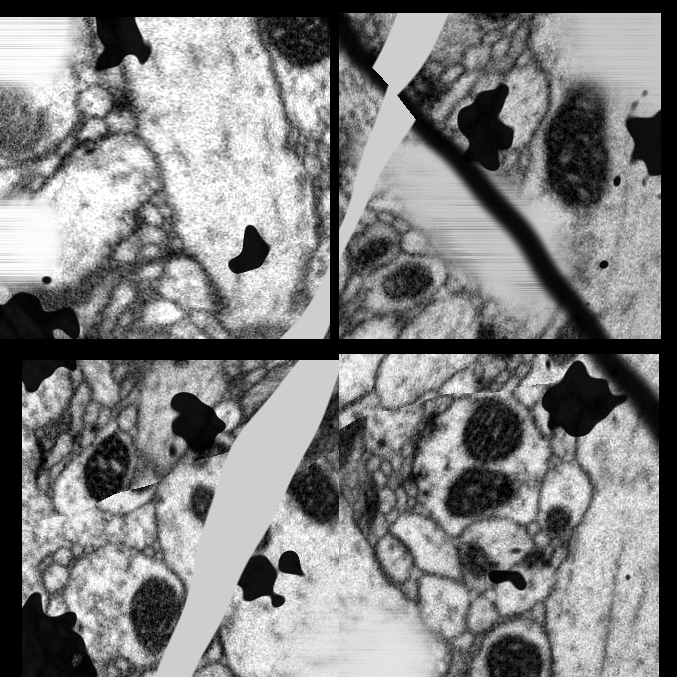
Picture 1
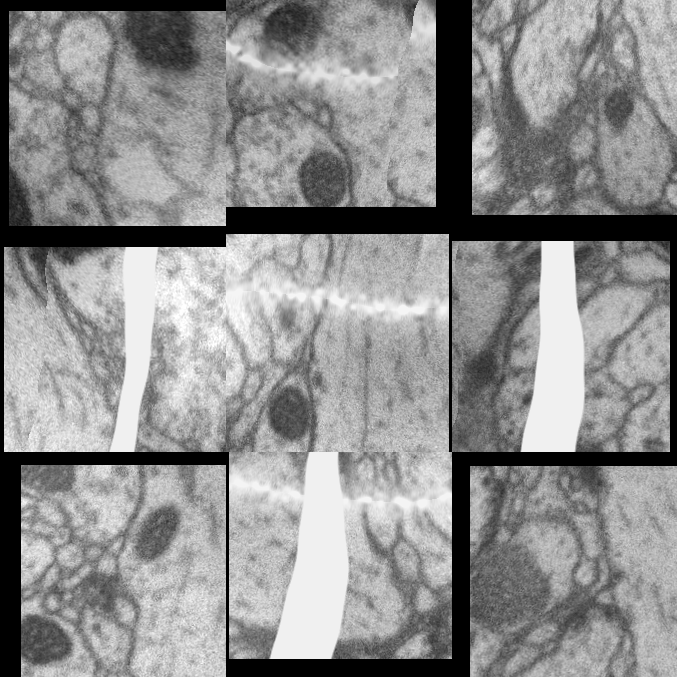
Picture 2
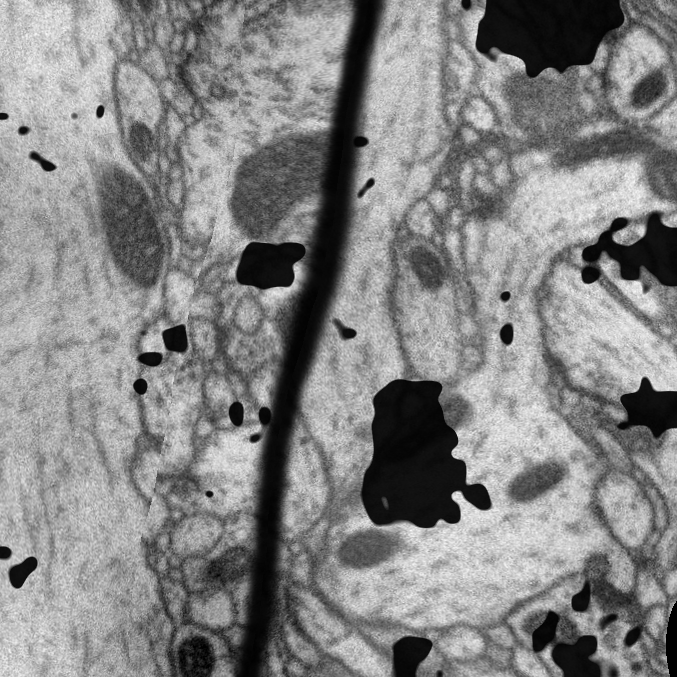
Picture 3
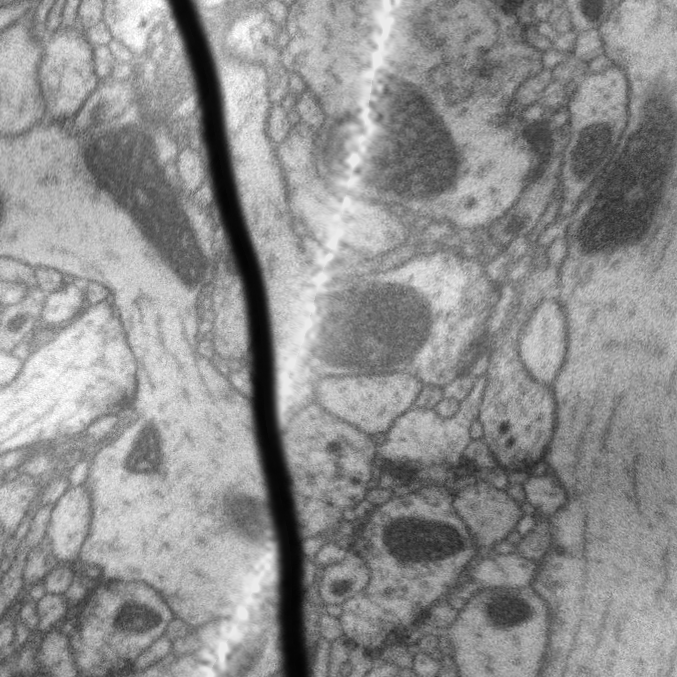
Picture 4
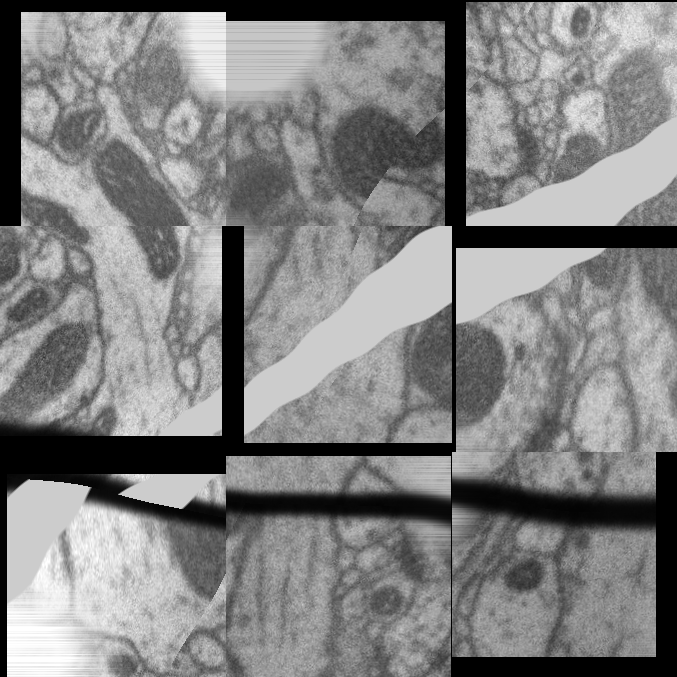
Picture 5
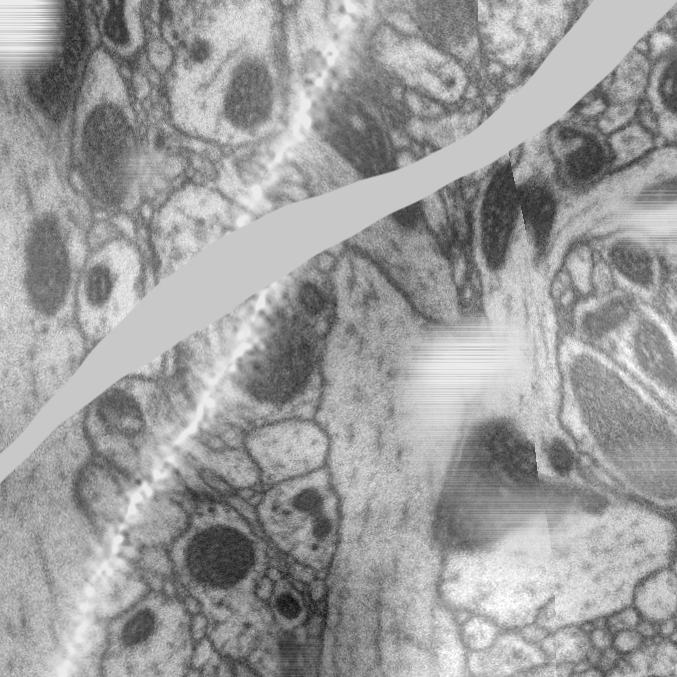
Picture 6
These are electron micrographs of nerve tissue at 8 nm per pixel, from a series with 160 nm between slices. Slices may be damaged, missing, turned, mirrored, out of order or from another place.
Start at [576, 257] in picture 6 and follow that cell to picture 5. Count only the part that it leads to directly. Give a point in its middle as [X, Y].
[51, 265]

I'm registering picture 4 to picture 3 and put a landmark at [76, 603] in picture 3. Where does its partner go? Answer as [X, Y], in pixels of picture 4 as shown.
[649, 591]

